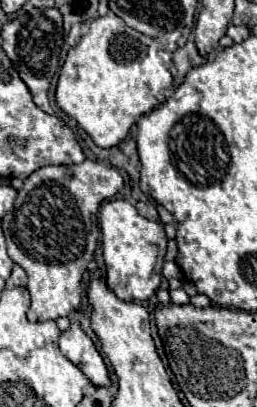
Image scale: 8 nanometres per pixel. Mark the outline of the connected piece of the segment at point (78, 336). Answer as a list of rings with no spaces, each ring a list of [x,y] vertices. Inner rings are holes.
[[[70,324],[68,330],[62,332],[60,336],[60,352],[72,360],[92,384],[96,386],[108,386],[110,376],[106,370],[106,364],[96,350],[94,342],[82,332],[80,324]]]

